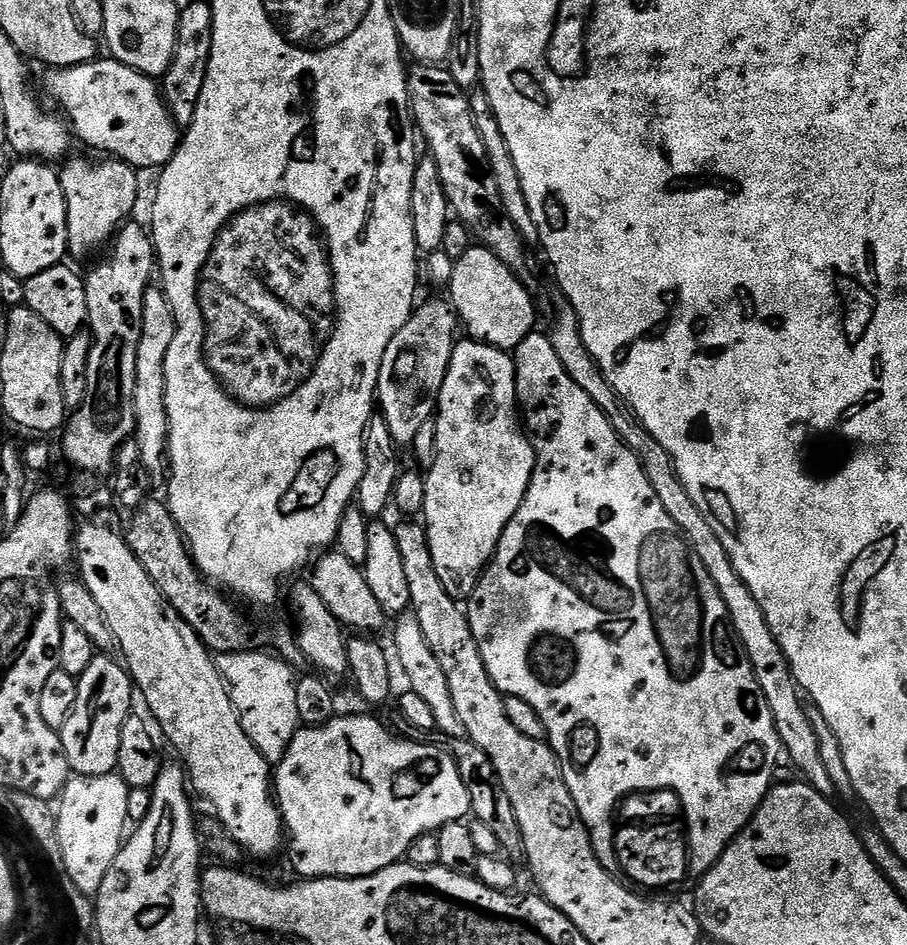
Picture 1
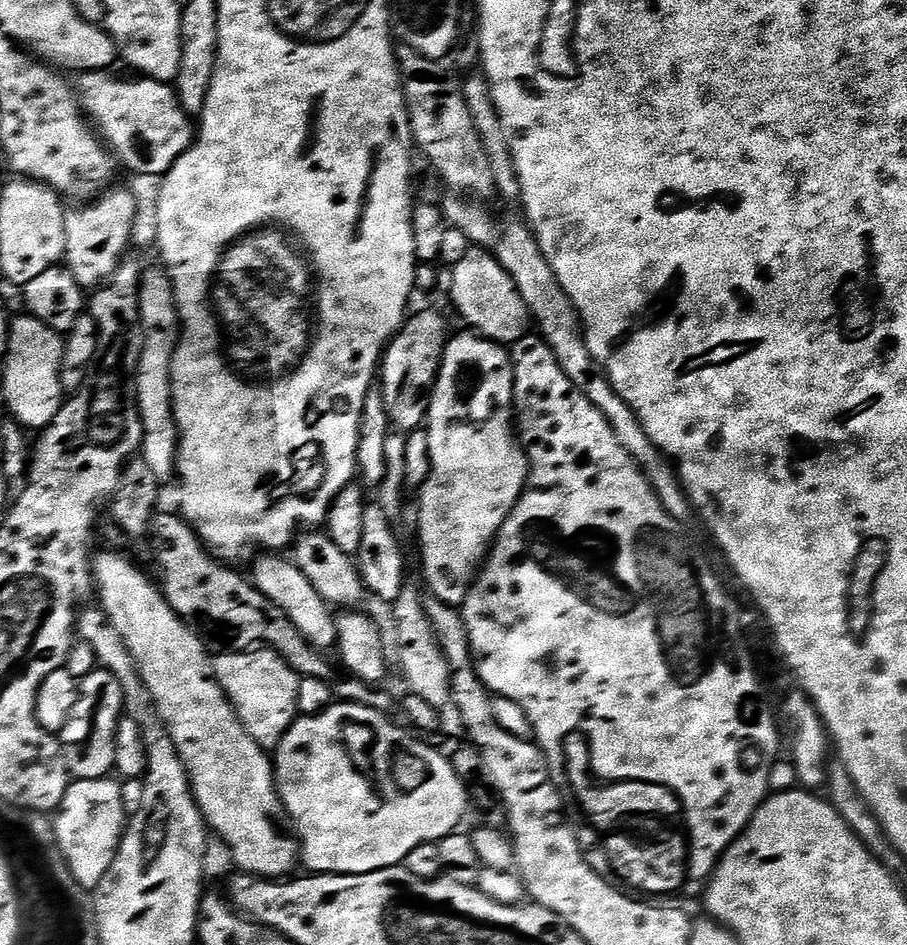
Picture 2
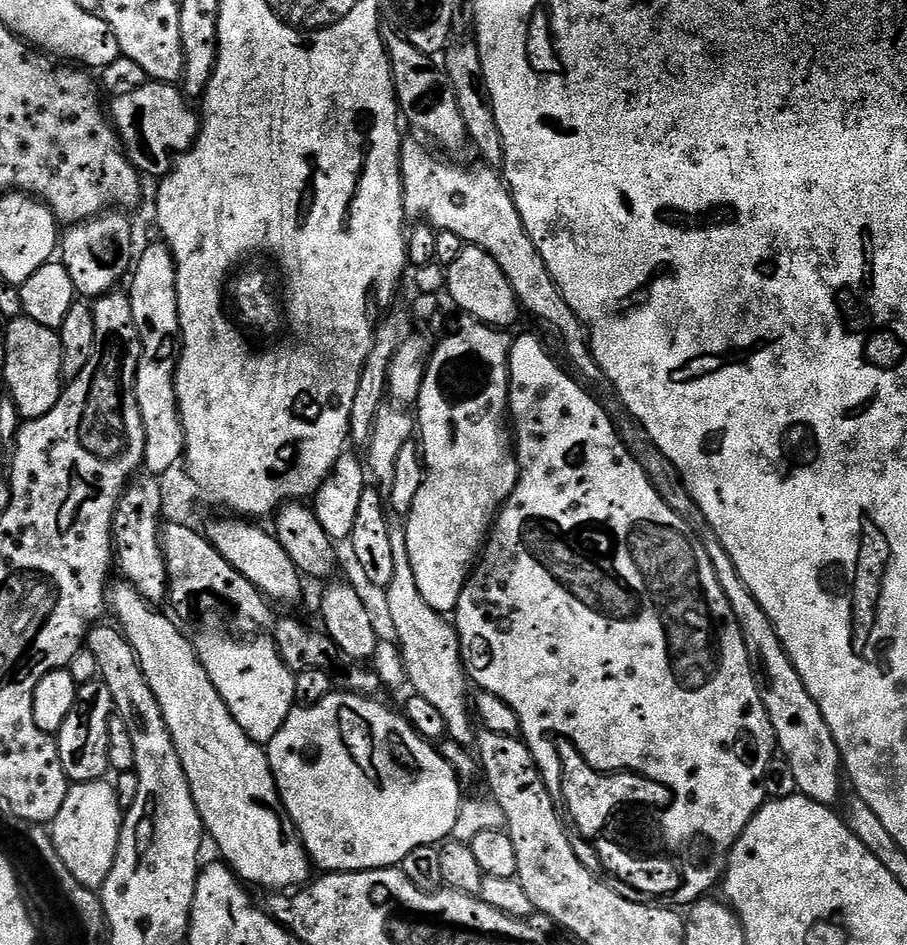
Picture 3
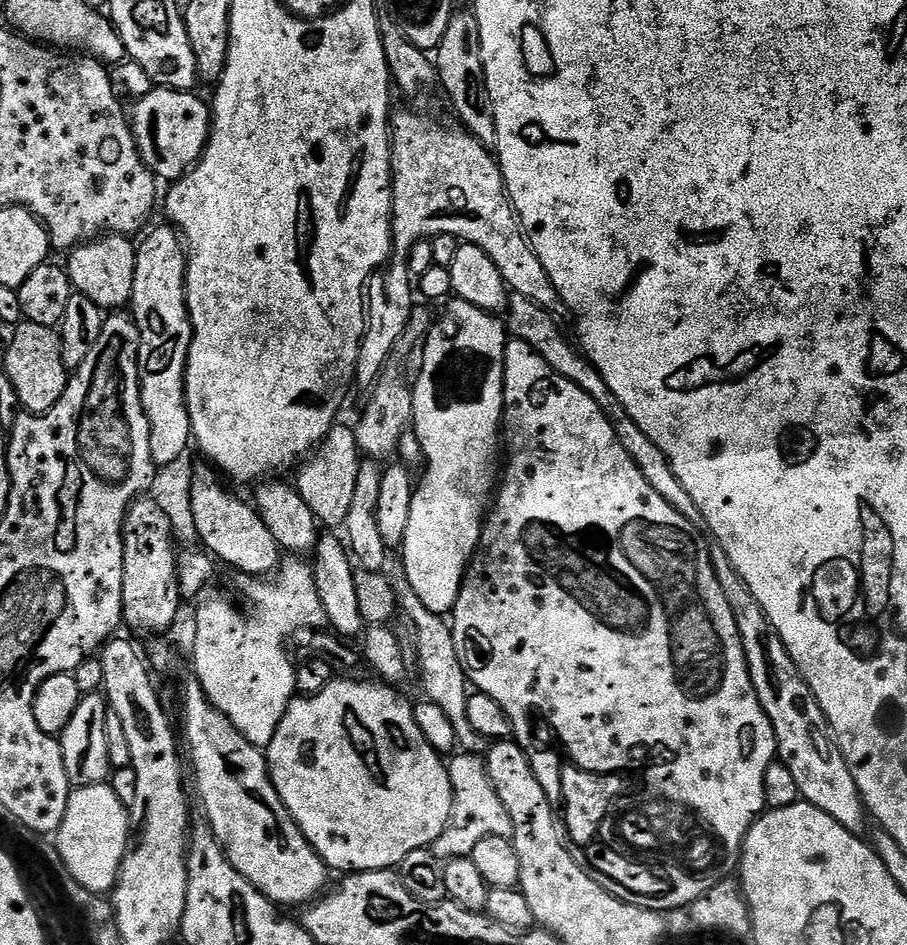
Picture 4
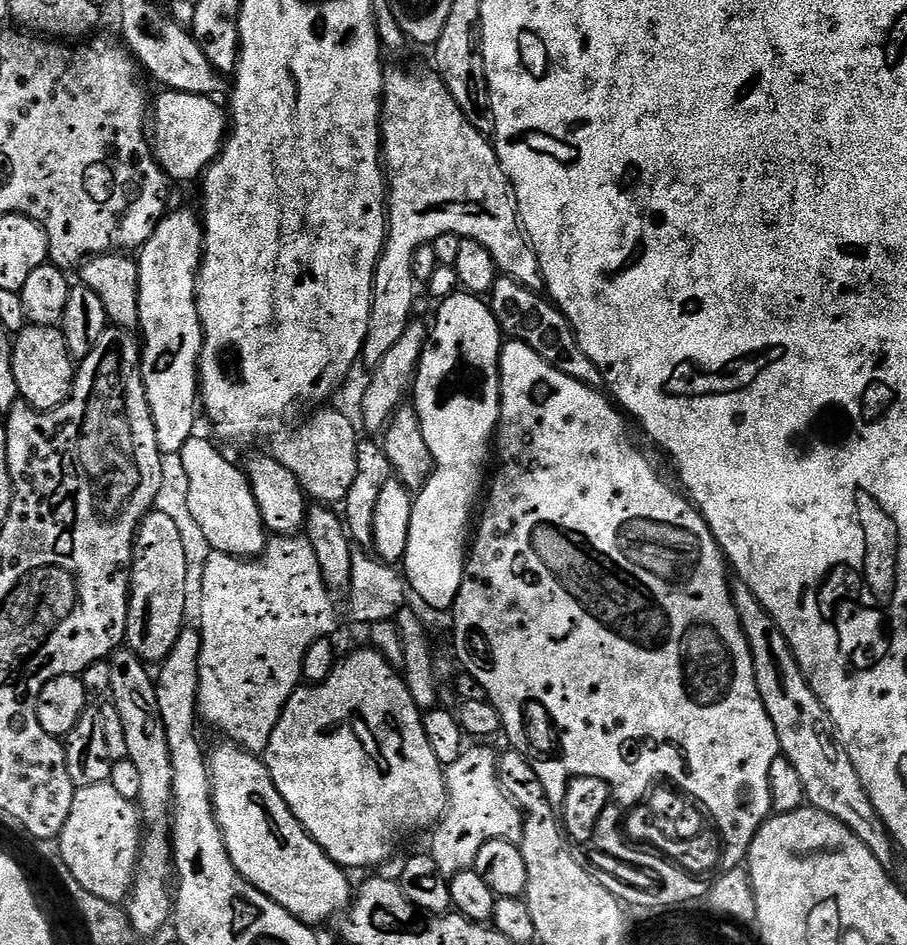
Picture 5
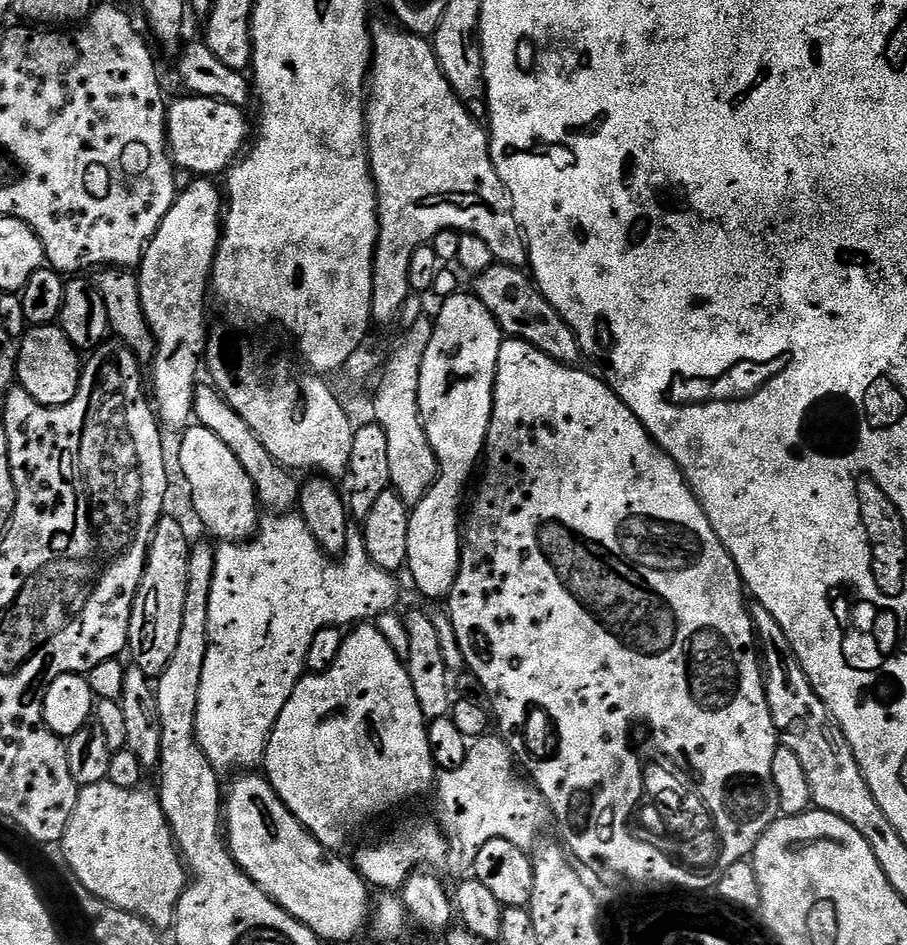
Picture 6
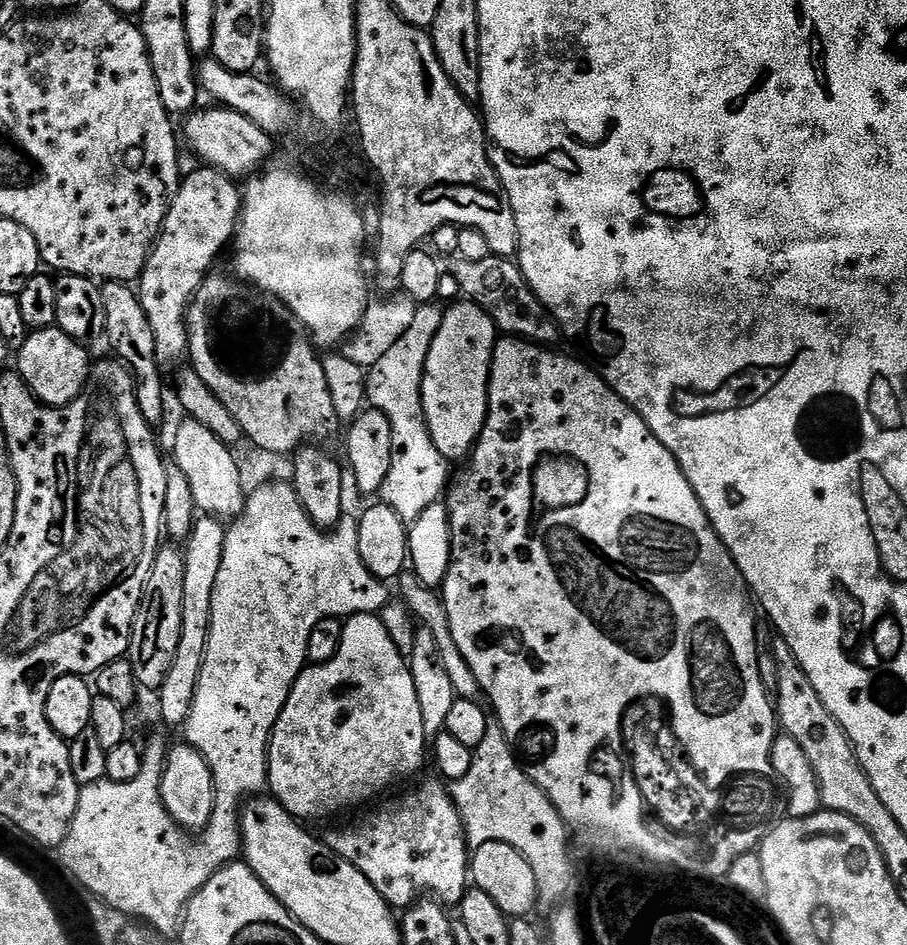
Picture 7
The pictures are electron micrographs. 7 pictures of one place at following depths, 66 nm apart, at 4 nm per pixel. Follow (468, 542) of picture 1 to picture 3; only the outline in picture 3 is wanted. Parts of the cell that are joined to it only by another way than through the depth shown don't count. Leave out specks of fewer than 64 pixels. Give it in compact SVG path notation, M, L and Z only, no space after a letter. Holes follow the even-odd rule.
M461 315L460 325L453 330L449 336L444 336L440 340L440 345L433 347L430 352L428 366L424 370L424 381L420 391L418 409L418 443L422 449L422 459L425 466L424 481L422 490L418 490L418 498L414 498L414 506L406 517L406 546L409 547L410 565L414 570L418 590L422 598L430 608L441 614L453 613L458 606L458 598L462 594L464 584L477 563L482 549L486 543L486 537L503 504L508 501L508 495L514 490L514 486L520 477L520 467L516 464L516 453L510 443L510 428L506 423L508 410L508 352L512 349L513 337L507 331L499 328L491 328L481 320L476 320L472 316Z

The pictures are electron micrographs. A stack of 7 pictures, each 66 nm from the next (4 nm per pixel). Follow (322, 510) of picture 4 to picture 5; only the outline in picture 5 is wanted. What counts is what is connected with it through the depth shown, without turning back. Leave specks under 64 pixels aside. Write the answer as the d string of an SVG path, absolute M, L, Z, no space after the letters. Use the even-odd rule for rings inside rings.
M332 406L313 412L316 413L309 418L308 424L277 442L274 455L286 470L290 470L290 474L294 474L294 478L298 478L309 501L340 506L346 494L350 494L350 486L354 486L354 474L358 474L358 431Z

